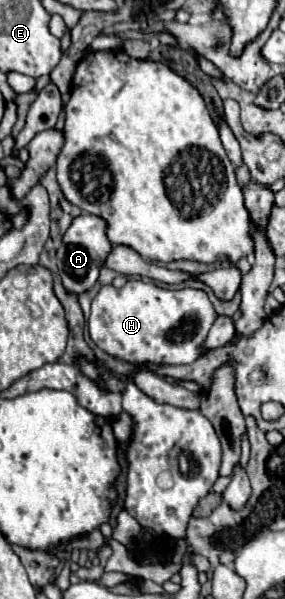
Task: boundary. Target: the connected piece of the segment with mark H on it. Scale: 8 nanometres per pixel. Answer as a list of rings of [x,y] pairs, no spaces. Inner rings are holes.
[[[128,280],[122,288],[102,286],[92,300],[88,332],[92,342],[106,354],[134,364],[190,364],[200,356],[202,342],[216,320],[208,296],[200,290],[166,290],[152,282]]]

